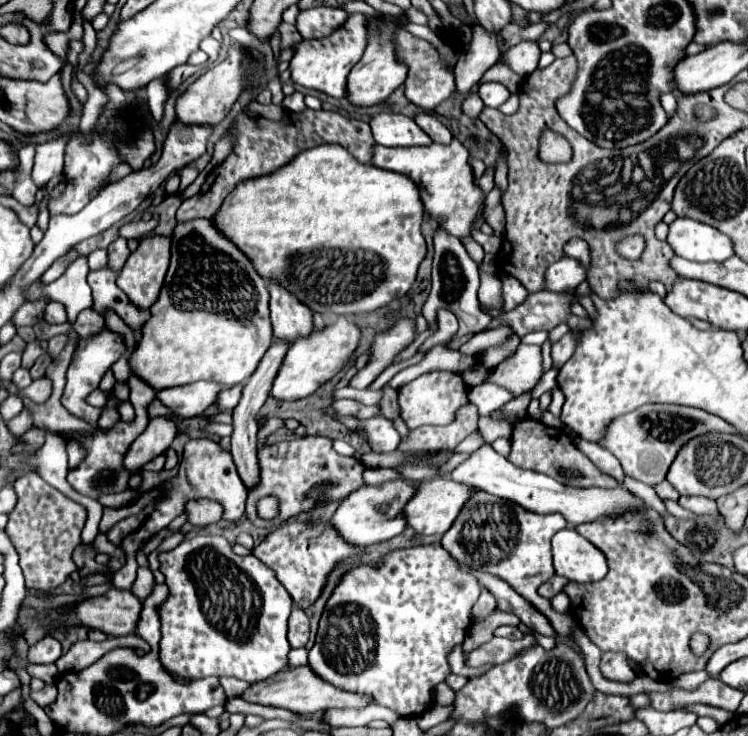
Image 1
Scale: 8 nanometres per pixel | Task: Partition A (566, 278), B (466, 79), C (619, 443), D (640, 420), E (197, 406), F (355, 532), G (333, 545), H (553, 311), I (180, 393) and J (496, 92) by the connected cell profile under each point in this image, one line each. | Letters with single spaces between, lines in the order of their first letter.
A
B
C D
E I
F
G
H
J

